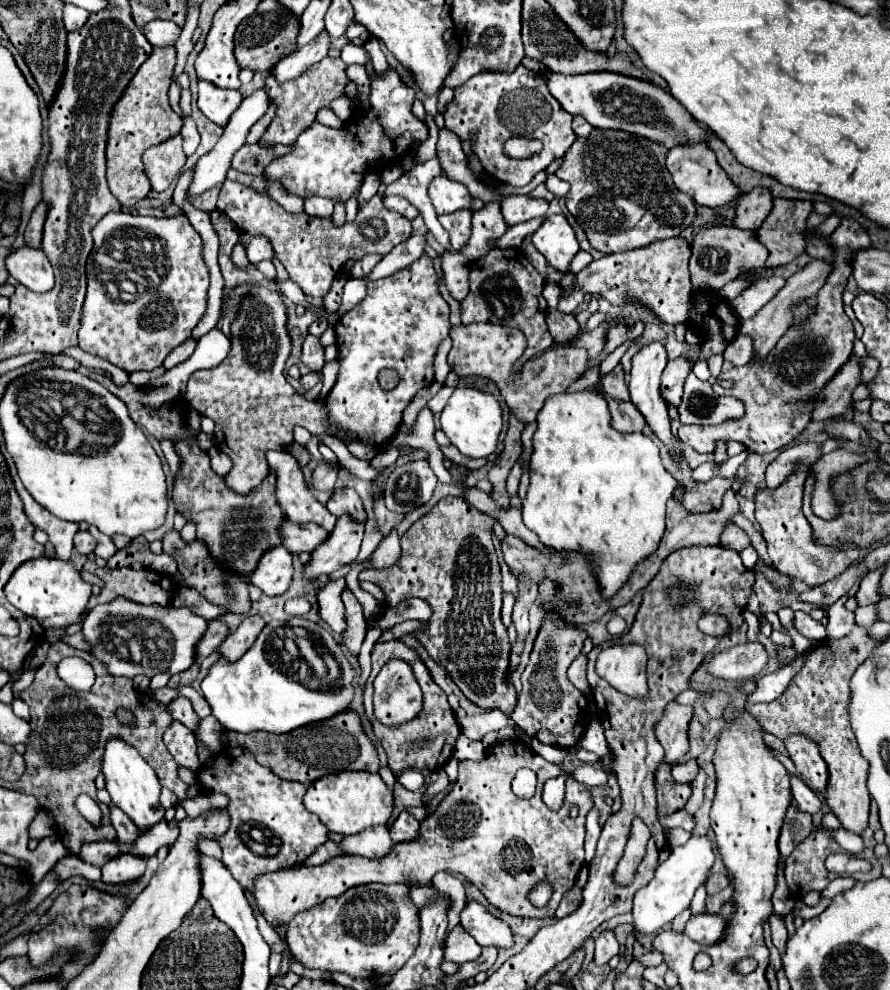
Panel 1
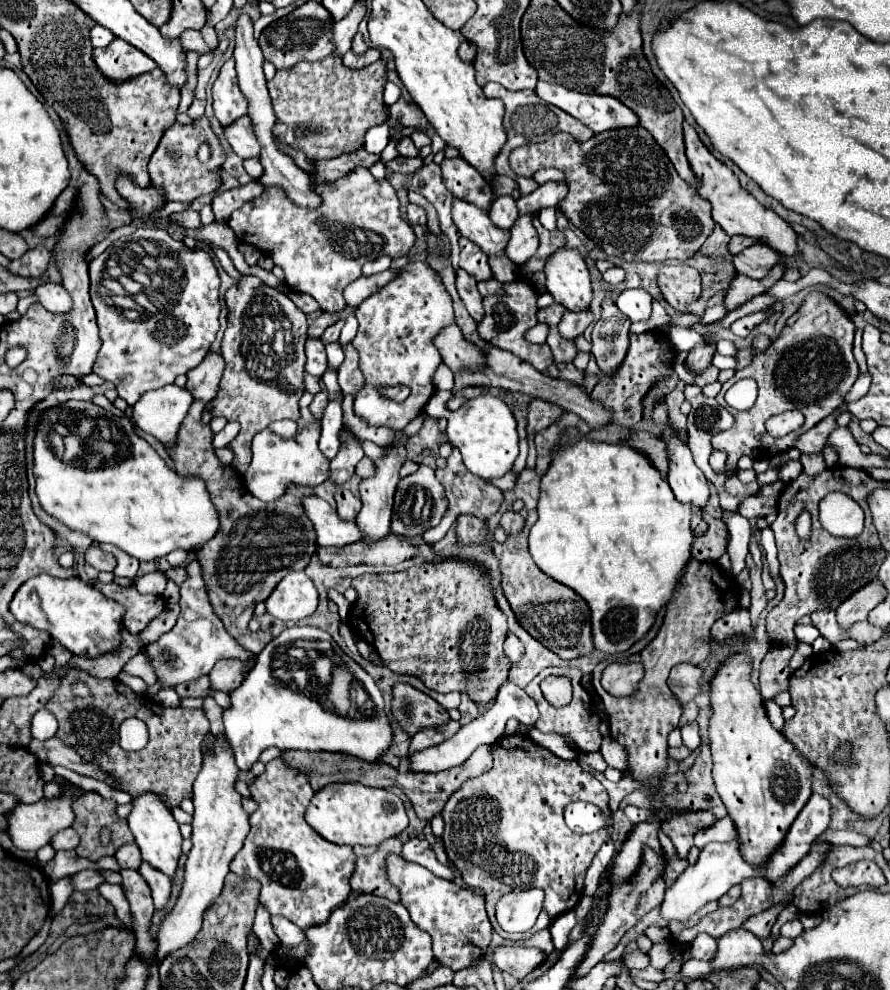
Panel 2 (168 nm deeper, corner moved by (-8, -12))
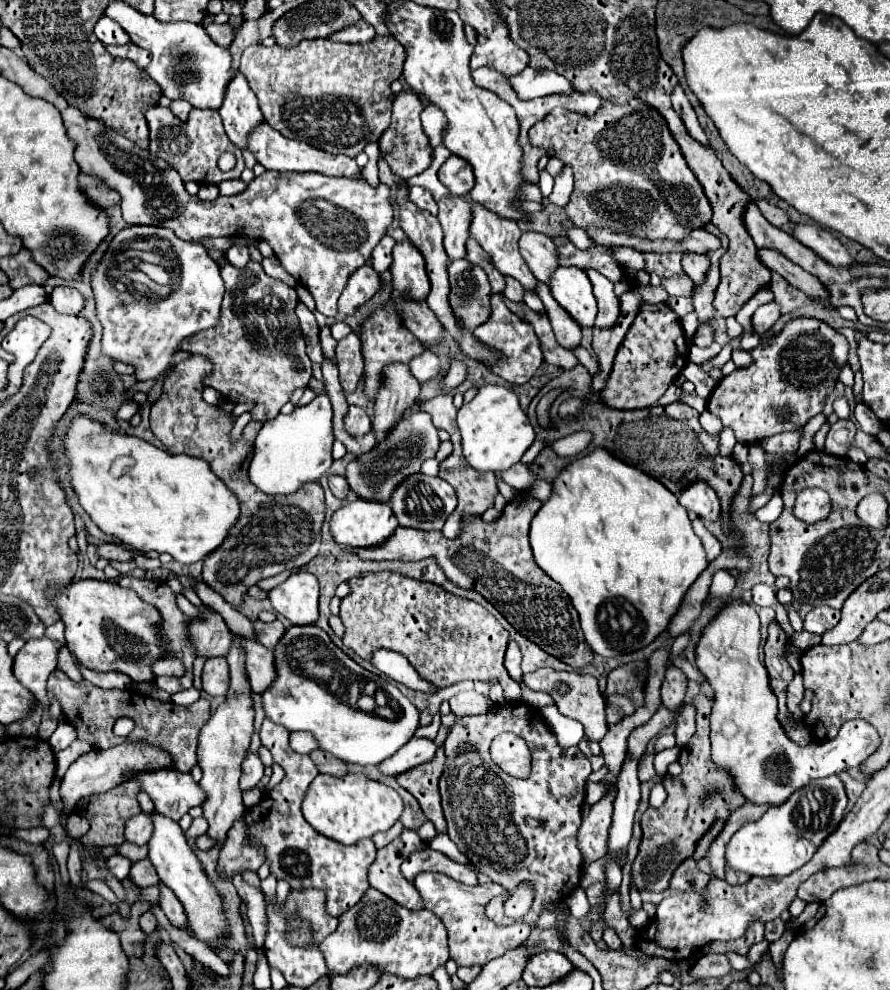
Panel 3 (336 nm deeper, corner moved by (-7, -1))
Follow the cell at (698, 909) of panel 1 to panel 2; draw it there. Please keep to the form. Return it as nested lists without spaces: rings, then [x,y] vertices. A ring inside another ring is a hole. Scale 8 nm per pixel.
[[[699,933],[699,937],[695,937],[693,945],[691,945],[691,957],[709,961],[713,957],[715,949],[717,949],[715,939],[711,935],[707,935],[707,933]]]

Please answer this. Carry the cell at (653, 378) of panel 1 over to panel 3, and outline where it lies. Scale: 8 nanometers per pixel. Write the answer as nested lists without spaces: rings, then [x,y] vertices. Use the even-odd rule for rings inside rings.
[[[704,482],[690,484],[686,490],[680,492],[678,500],[686,510],[696,512],[698,516],[702,516],[710,522],[716,522],[720,516],[720,500],[718,500],[716,492]]]

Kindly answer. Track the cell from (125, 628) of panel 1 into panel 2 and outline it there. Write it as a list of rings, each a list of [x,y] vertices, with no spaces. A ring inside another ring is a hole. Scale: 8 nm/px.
[[[193,561],[187,565],[187,581],[181,585],[181,615],[177,625],[161,635],[155,643],[149,643],[143,655],[147,657],[149,665],[155,669],[157,675],[157,689],[175,687],[179,683],[189,683],[199,679],[201,675],[207,675],[213,669],[213,663],[219,659],[235,657],[235,659],[249,659],[249,651],[245,651],[223,627],[223,623],[215,617],[205,583],[201,579],[201,565],[199,561]]]

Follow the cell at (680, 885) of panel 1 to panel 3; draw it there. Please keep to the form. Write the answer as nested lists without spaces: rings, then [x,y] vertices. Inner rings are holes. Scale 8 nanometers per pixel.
[[[838,776],[810,780],[810,784],[796,790],[782,806],[772,806],[760,820],[744,824],[726,846],[726,862],[750,876],[788,876],[804,866],[826,836],[838,828],[846,814],[846,804],[846,790]]]

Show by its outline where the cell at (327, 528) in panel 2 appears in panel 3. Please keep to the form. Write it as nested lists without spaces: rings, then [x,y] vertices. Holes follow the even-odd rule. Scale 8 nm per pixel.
[[[356,498],[334,512],[330,530],[338,544],[348,548],[382,546],[398,528],[390,504],[376,504]]]

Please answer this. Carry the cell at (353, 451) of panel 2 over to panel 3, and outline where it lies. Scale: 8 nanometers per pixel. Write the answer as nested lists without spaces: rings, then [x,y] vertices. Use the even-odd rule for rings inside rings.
[[[358,406],[348,408],[348,416],[344,418],[344,422],[346,422],[346,430],[352,436],[364,436],[370,430],[370,416],[366,414],[364,408]]]

